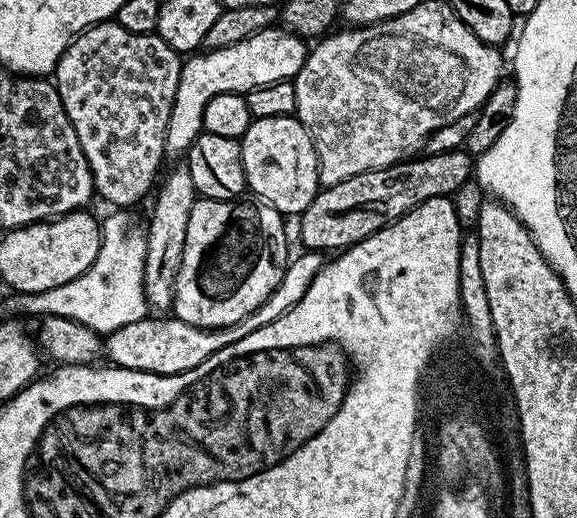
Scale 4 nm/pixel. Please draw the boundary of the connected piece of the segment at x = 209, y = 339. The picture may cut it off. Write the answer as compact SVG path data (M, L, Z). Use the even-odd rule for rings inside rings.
M302 252L299 258L291 257L289 259L286 275L282 278L282 283L244 320L236 324L226 326L222 330L205 330L199 326L188 324L184 320L173 316L154 316L144 317L136 323L125 324L122 328L112 331L105 335L104 354L113 365L123 366L129 370L139 370L149 374L183 374L208 360L220 348L236 344L244 336L256 332L264 324L272 324L284 312L288 312L302 297L304 292L312 284L312 280L322 270L324 258L318 252ZM110 357L110 358L109 358Z

